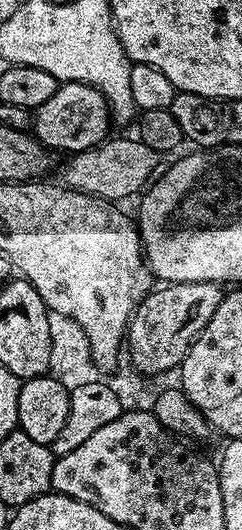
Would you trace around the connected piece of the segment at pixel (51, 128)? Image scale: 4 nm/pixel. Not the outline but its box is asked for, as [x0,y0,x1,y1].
[33,83,112,153]

